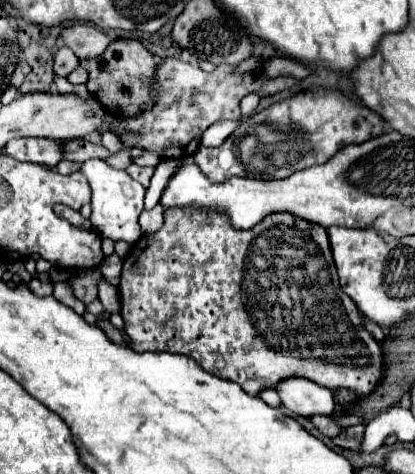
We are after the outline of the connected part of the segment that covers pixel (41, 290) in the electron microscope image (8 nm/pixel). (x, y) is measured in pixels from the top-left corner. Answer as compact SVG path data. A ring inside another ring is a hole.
M31 278L29 282L23 282L33 294L37 294L37 296L49 296L51 292L53 292L53 284L51 282L41 282L41 280L37 280L37 278Z

